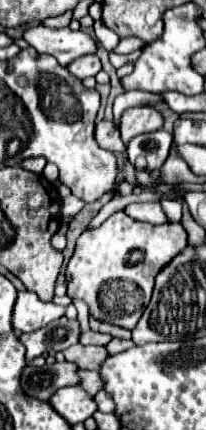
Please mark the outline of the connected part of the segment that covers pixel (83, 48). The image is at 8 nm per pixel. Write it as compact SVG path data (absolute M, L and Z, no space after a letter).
M41 23L35 27L27 27L23 33L23 39L39 53L53 55L63 67L81 55L95 53L97 49L95 39L91 39L83 31L71 31L69 27L49 29Z

